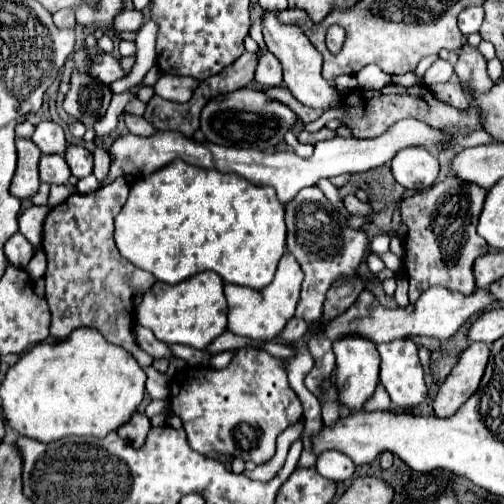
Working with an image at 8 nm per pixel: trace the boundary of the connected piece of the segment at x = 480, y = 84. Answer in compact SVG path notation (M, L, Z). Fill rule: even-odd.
M464 42L464 46L458 52L458 60L454 64L454 72L460 80L460 84L468 90L468 92L488 92L492 88L492 80L486 74L486 58L480 54L478 48L470 46L468 42Z

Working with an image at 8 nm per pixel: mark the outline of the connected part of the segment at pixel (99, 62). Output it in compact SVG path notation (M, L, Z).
M100 52L94 56L94 64L88 68L88 72L94 78L98 78L102 84L112 84L112 82L126 76L126 72L120 66L120 60L112 54L106 54L106 52Z

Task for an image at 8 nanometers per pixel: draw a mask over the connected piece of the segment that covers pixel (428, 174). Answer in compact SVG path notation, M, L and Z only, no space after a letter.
M424 148L400 150L392 158L392 176L408 190L426 190L438 176L438 158Z

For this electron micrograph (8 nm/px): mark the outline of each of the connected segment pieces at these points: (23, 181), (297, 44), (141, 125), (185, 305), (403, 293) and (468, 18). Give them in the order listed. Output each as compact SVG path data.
M16 138L16 148L18 148L18 168L12 178L10 192L24 200L32 198L38 190L38 160L40 160L40 150L34 146L32 140L28 138Z
M264 10L262 14L262 34L268 52L272 52L284 70L284 84L294 94L298 102L310 108L330 108L340 102L340 94L334 86L330 86L322 78L322 54L312 46L308 36L300 30L300 26L284 24L278 20L274 10Z
M126 114L126 128L130 130L130 134L138 134L138 136L146 136L148 134L156 134L156 128L144 120L144 118L138 118L138 116L132 116L132 114Z
M200 272L178 284L156 282L152 290L144 294L136 322L150 328L154 336L166 344L186 344L202 350L226 330L226 314L228 306L222 292L222 278L216 272Z
M398 276L396 280L398 280L398 288L396 288L394 298L396 298L398 306L402 308L402 306L408 306L408 278L406 276Z
M472 6L472 8L464 8L458 16L458 28L464 36L478 32L484 20L484 8L482 6Z

